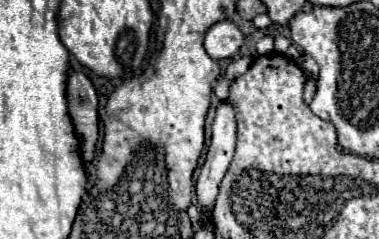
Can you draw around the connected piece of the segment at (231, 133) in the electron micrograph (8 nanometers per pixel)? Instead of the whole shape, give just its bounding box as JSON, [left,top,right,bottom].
[196,101,236,209]

